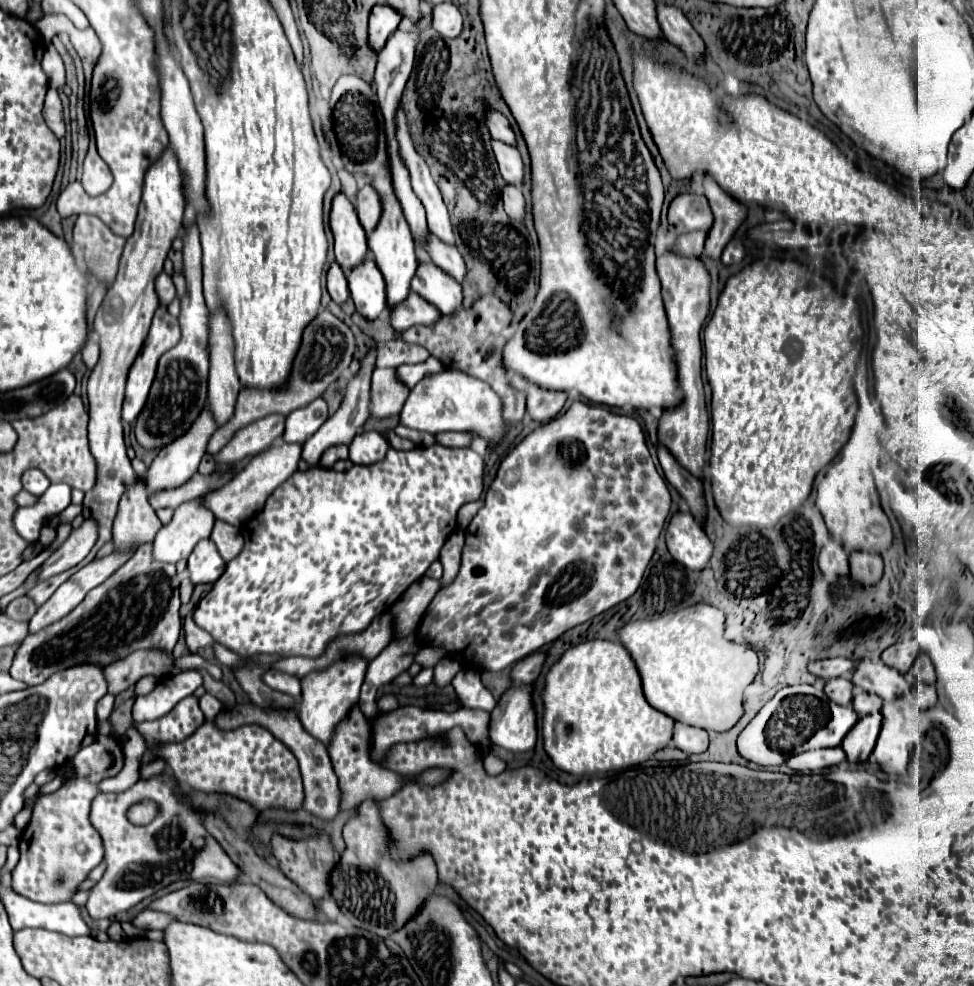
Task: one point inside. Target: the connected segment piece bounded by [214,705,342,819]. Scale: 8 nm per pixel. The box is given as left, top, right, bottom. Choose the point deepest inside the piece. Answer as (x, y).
(323, 794)

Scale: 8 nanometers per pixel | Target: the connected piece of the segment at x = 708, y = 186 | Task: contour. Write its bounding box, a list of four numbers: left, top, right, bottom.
[704,177,746,261]

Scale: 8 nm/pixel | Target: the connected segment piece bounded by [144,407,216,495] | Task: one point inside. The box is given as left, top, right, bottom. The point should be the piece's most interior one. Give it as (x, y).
(174, 465)

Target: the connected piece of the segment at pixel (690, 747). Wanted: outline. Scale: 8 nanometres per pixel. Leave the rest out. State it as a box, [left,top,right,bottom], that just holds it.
[672,723,708,753]

